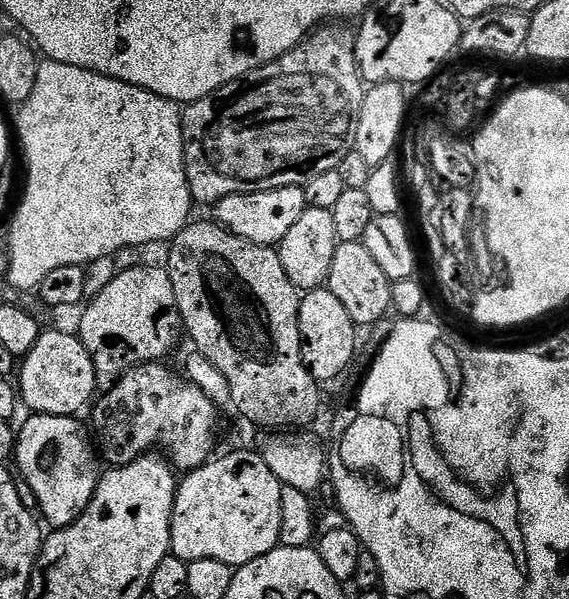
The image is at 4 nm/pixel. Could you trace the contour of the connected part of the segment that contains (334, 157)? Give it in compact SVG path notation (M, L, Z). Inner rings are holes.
M327 22L316 27L307 39L303 40L293 50L289 50L281 58L245 74L241 79L235 80L232 84L221 86L213 94L201 98L197 102L186 105L182 109L183 114L183 153L185 154L185 170L187 181L191 191L192 201L208 206L232 196L238 192L264 192L274 188L294 188L306 186L317 174L325 174L329 170L339 168L342 160L346 158L347 151L352 151L355 143L355 125L359 122L361 106L365 95L365 81L359 75L359 63L355 53L355 38L357 35L354 27L350 28L347 22Z

